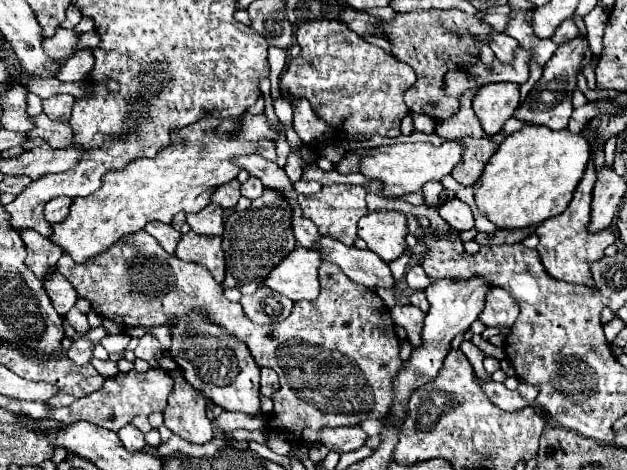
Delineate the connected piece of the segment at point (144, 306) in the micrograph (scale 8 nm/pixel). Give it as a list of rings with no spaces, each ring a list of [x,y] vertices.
[[[145,230],[123,236],[105,252],[89,258],[87,262],[75,262],[67,252],[63,252],[57,270],[73,284],[81,298],[87,298],[93,310],[101,318],[109,318],[121,326],[161,326],[171,322],[175,316],[185,316],[189,310],[205,310],[211,322],[223,326],[229,334],[243,340],[257,366],[273,368],[279,374],[281,388],[273,394],[273,418],[267,430],[285,432],[287,440],[297,446],[317,444],[317,432],[325,426],[357,426],[367,418],[385,418],[393,404],[393,380],[401,370],[399,348],[401,342],[395,334],[395,322],[383,300],[369,288],[353,282],[343,274],[341,268],[329,262],[322,262],[319,268],[320,293],[317,300],[301,300],[293,306],[289,318],[281,324],[259,326],[245,318],[241,304],[229,302],[223,296],[223,286],[213,280],[205,266],[183,262],[177,256],[165,252],[159,242]]]

